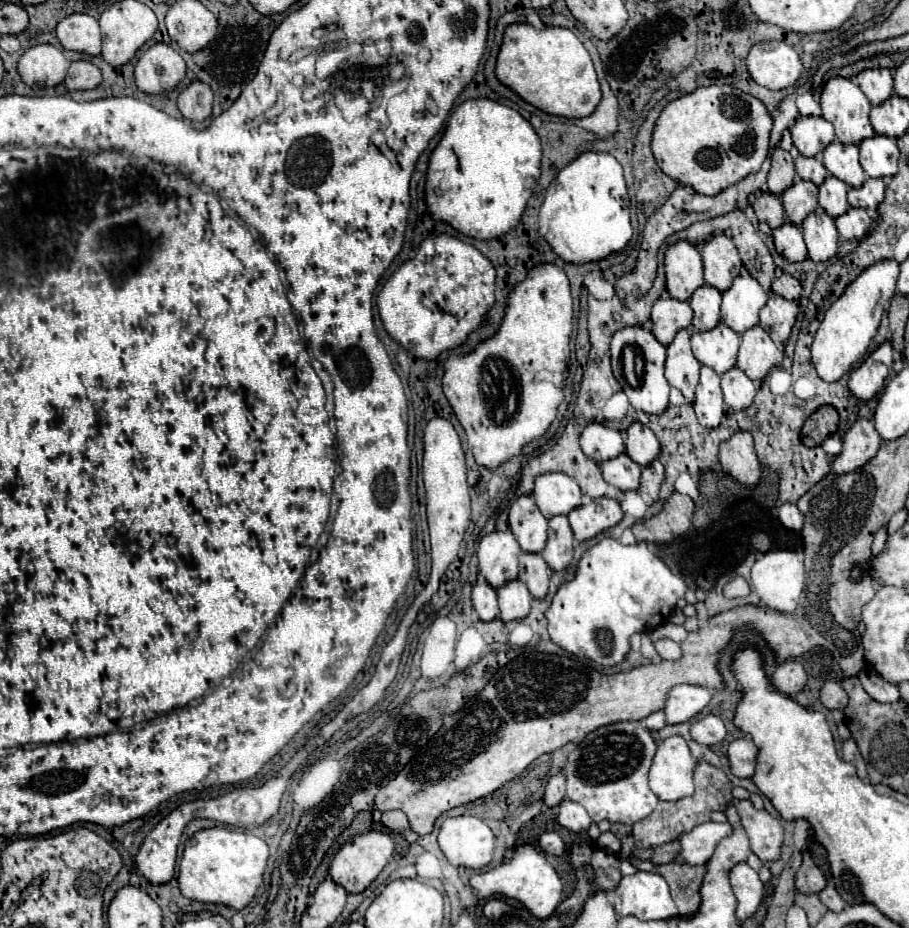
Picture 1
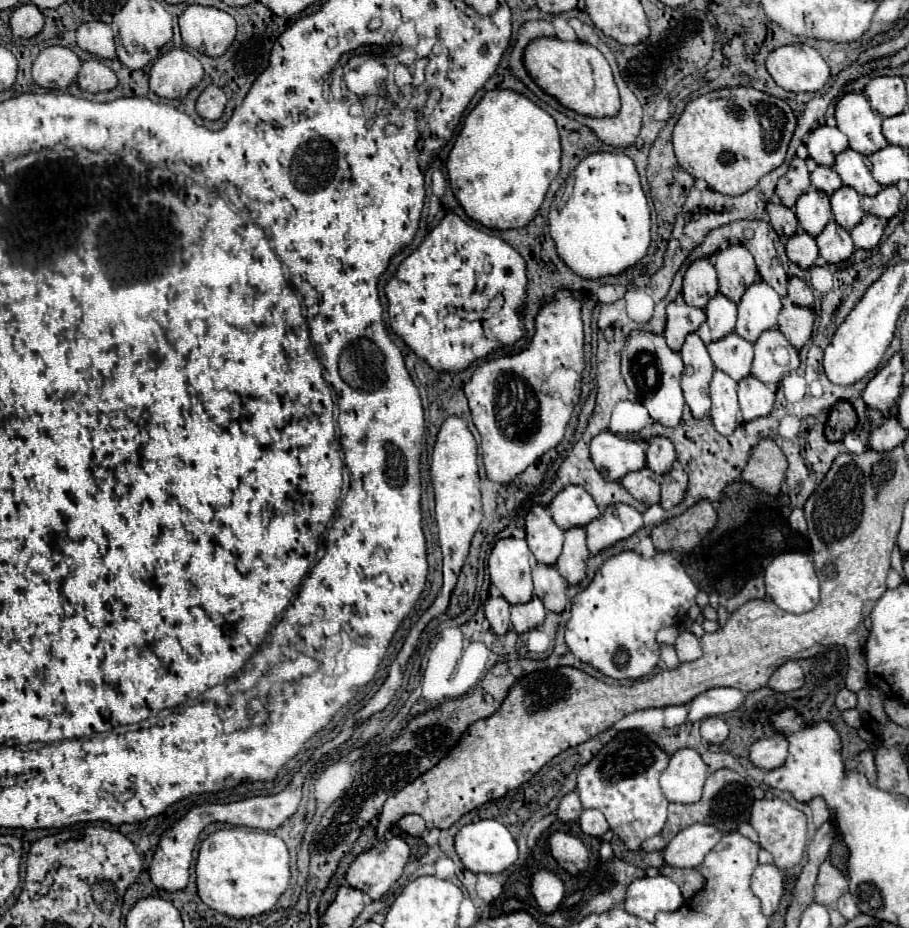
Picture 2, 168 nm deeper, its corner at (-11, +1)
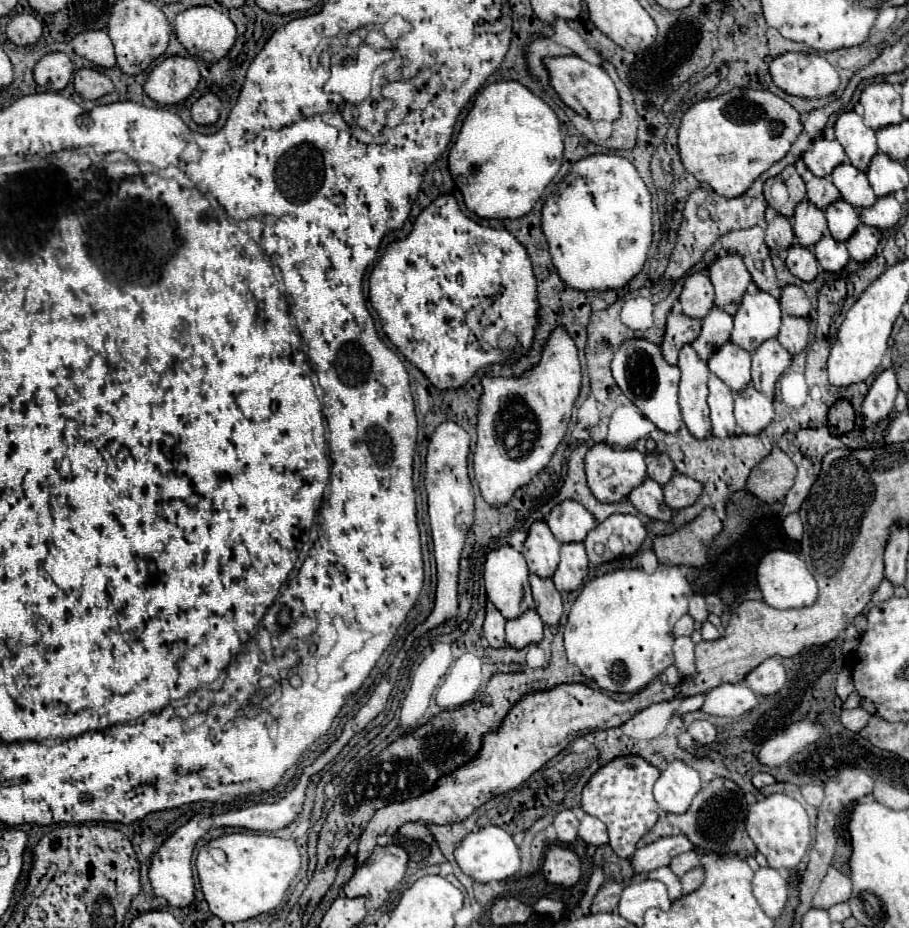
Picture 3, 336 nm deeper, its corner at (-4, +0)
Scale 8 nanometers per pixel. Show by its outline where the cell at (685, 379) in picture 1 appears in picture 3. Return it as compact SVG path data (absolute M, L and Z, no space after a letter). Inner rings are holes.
M685 345L679 353L679 407L683 415L683 423L693 437L709 437L711 435L711 419L707 405L707 379L709 367L705 361L697 357L691 345Z

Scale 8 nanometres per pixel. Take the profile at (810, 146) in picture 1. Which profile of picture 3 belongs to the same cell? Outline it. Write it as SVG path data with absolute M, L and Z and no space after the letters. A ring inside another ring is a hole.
M819 137L809 151L805 151L803 161L807 169L817 177L829 177L833 169L841 163L845 163L845 151L839 145L839 141L829 141L825 137Z

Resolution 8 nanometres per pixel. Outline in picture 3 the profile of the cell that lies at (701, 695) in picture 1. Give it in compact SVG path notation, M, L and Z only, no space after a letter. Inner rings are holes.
M723 683L707 693L701 711L709 715L739 717L757 705L757 695L743 683Z

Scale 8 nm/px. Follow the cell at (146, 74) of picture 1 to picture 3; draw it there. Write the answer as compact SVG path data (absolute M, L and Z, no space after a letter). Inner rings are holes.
M167 57L155 65L145 81L145 93L159 105L185 101L199 83L199 69L191 57Z

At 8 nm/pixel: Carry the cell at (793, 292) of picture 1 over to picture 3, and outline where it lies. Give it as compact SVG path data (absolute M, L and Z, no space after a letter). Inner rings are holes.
M797 285L783 287L779 303L781 303L781 311L787 315L793 315L793 317L807 317L811 311L809 297Z

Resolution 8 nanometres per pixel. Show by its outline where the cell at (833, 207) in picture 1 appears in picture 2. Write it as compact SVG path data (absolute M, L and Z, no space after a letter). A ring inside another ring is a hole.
M850 186L838 188L830 196L830 202L832 202L832 212L834 212L836 222L846 230L852 230L864 218L864 210L860 206L860 196Z

